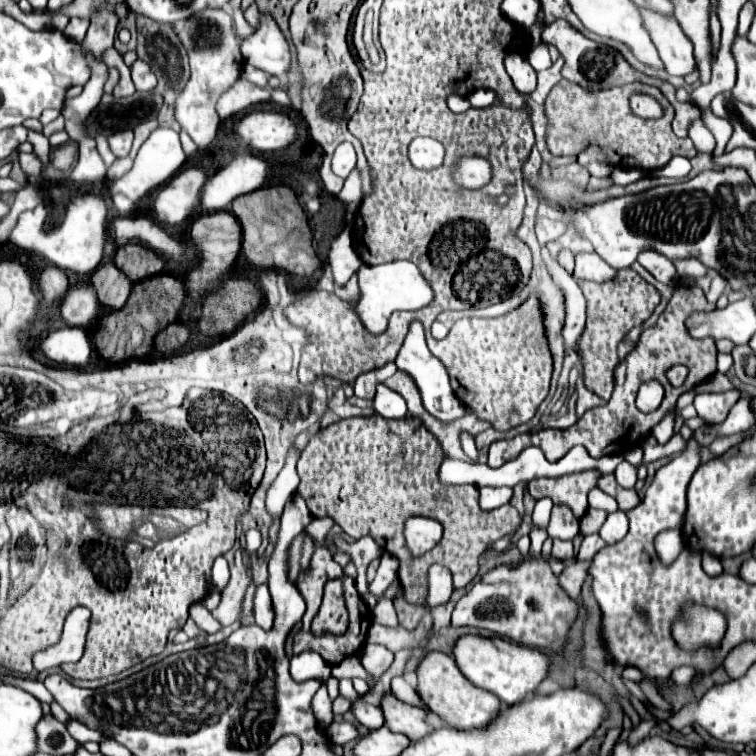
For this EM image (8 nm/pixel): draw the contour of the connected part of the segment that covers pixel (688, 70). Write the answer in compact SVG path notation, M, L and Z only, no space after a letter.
M640 8L640 12L644 14L644 22L648 22L648 32L652 34L652 42L656 42L658 54L666 64L668 74L692 74L696 70L694 46L680 30L680 24L674 18L660 18L658 14L652 14L652 10Z

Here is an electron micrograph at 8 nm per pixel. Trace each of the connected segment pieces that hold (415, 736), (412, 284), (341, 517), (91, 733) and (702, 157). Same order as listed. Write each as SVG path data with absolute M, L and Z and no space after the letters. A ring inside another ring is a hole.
M392 694L384 696L382 710L384 710L386 726L390 730L394 730L394 732L408 734L408 738L412 742L418 742L420 738L424 738L426 734L430 734L434 730L430 726L428 718L426 718L426 712L422 708L404 704L404 702L396 700Z
M396 260L392 264L380 264L380 266L368 266L362 264L358 274L360 284L360 302L358 302L358 314L362 316L362 322L368 324L368 328L378 334L386 328L390 314L394 310L416 310L426 306L432 300L432 288L420 274L420 270L408 262L408 260Z
M378 414L370 418L340 420L326 430L320 430L300 456L298 492L304 494L312 516L332 518L352 538L372 536L382 550L396 556L400 560L400 586L404 588L404 600L414 606L426 604L428 568L432 564L444 564L454 576L454 588L466 588L476 578L480 570L480 556L490 548L490 544L514 532L522 522L516 508L510 504L484 512L478 503L479 489L476 486L440 486L438 468L444 458L446 456L438 446L436 438L422 426L420 420L386 420ZM412 516L434 518L444 526L442 540L420 558L408 554L404 540L404 524Z
M68 722L68 732L72 734L72 738L76 738L80 744L86 744L86 742L104 742L106 740L106 734L100 734L100 730L92 730L88 726L82 726L82 722Z
M698 154L696 158L690 160L692 162L692 170L690 170L690 176L688 178L694 178L696 174L704 172L704 170L710 170L710 168L716 168L716 164L712 162L712 154Z

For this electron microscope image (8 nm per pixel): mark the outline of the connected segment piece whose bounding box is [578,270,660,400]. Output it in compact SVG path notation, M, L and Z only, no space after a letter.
M634 270L622 274L622 280L618 278L620 276L616 276L616 280L606 284L596 284L596 282L580 284L588 300L586 330L578 344L578 354L584 364L584 384L588 390L596 392L604 400L608 400L614 390L614 370L620 362L618 344L634 326L640 326L644 320L650 318L654 308L660 304L660 292Z

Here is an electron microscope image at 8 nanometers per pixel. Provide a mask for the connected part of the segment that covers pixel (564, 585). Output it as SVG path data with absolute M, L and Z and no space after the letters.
M576 560L572 566L564 568L562 574L558 576L558 584L568 594L570 600L578 600L582 582L588 576L588 566L590 566L590 562L578 562Z

